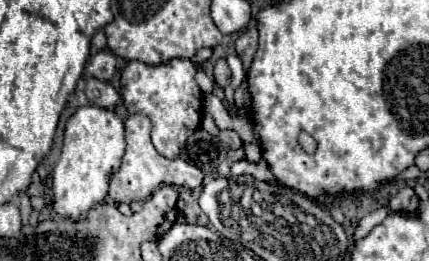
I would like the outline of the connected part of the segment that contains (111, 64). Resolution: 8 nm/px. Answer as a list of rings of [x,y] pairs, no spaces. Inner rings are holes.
[[[100,51],[94,57],[90,57],[88,65],[86,65],[86,75],[100,79],[100,81],[108,81],[116,71],[116,57],[110,51]]]

